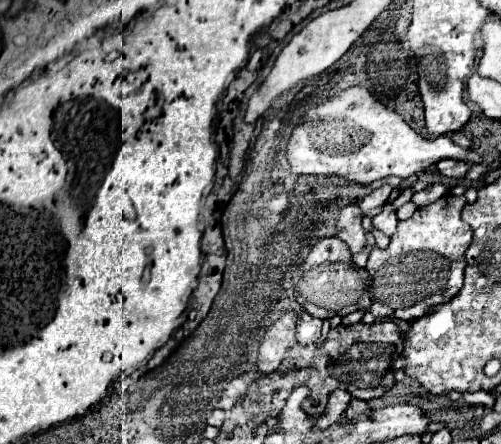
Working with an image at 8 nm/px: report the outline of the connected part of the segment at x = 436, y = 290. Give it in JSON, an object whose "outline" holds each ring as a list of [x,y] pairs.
{"outline":[[[446,194],[444,198],[418,208],[410,220],[398,222],[398,230],[390,238],[390,246],[386,250],[372,246],[366,270],[370,276],[370,312],[378,320],[418,320],[434,306],[452,300],[452,296],[456,296],[456,292],[462,288],[462,258],[472,242],[472,228],[468,228],[468,224],[460,218],[464,204],[464,196]]]}

